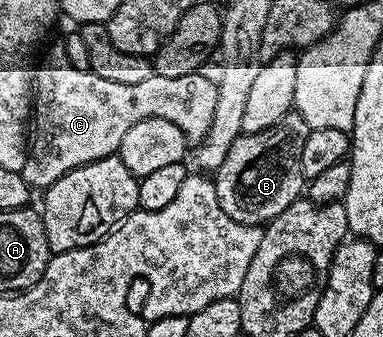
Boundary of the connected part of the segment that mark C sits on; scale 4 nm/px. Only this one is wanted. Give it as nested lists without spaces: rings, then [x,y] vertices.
[[[59,40],[55,42],[47,50],[47,59],[43,62],[40,70],[36,69],[33,74],[33,109],[31,129],[28,137],[28,149],[25,160],[25,166],[22,169],[21,176],[33,190],[46,190],[56,183],[61,176],[76,170],[86,162],[96,162],[97,159],[112,157],[121,144],[121,136],[125,136],[125,132],[129,132],[129,128],[133,128],[133,124],[141,124],[141,120],[146,118],[156,118],[157,120],[169,120],[169,124],[177,124],[177,128],[181,128],[181,132],[187,137],[188,143],[198,144],[202,142],[205,132],[209,132],[209,124],[213,124],[213,112],[217,109],[217,82],[214,77],[206,78],[206,73],[196,72],[189,76],[161,76],[152,72],[149,80],[140,80],[137,84],[113,84],[113,80],[101,80],[101,76],[90,73],[85,70],[73,68],[73,64],[69,64],[67,59],[66,41]]]

